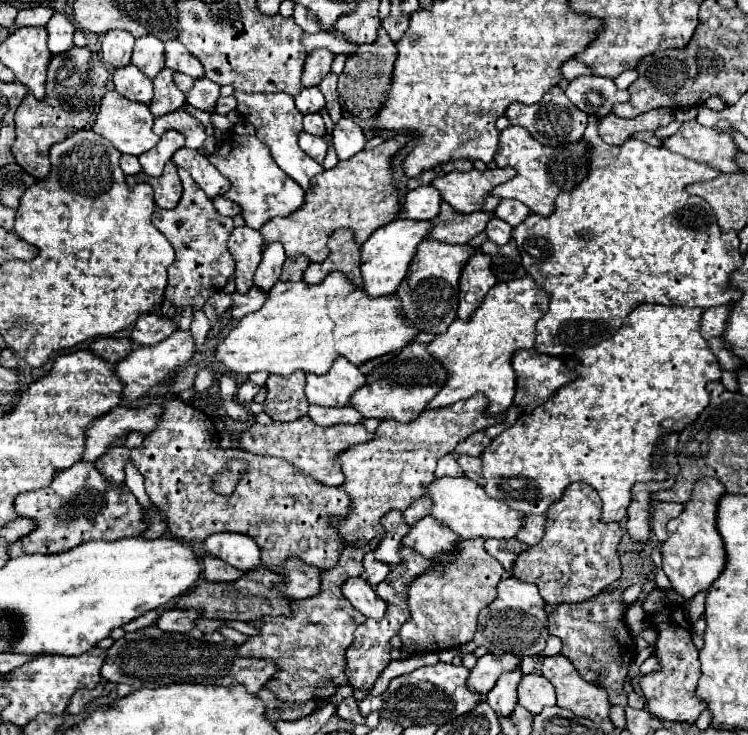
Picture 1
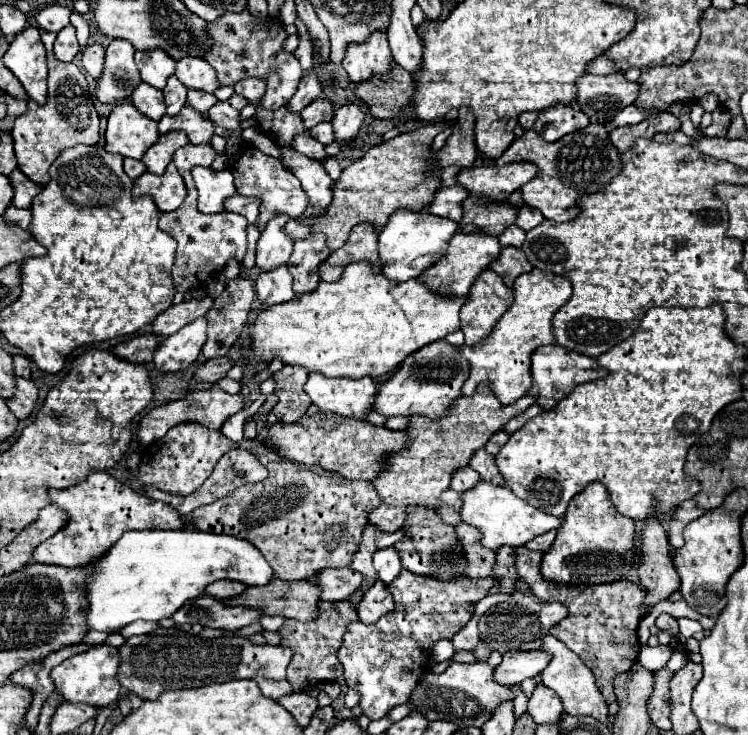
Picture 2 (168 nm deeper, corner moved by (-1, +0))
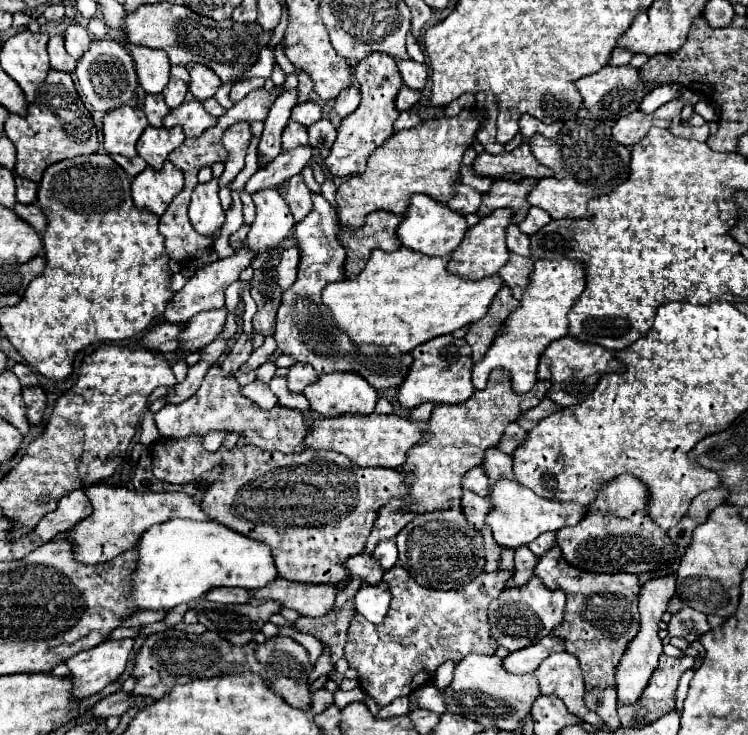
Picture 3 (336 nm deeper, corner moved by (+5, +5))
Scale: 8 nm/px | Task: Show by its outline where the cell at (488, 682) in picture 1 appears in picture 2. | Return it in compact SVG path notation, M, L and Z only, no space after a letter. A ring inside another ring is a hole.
M534 650L534 652L506 652L502 656L502 662L494 668L494 680L502 686L520 684L526 678L538 676L546 664L550 662L550 656L546 652Z

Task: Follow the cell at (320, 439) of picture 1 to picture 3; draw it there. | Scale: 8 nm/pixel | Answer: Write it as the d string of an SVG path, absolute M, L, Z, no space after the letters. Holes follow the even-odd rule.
M390 413L390 415L340 415L316 419L306 435L306 449L332 449L344 453L352 463L360 467L400 467L406 461L410 445L416 445L422 439L422 429L408 417Z

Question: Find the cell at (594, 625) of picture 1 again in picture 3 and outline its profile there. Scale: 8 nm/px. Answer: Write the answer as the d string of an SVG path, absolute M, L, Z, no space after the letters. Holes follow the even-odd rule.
M552 547L548 553L544 553L536 565L536 577L540 577L550 589L564 589L566 591L566 613L560 627L552 631L554 637L562 637L566 641L566 651L572 653L576 659L580 659L580 667L584 673L586 689L606 689L614 687L616 683L616 665L620 663L620 657L624 655L624 649L628 647L628 641L638 633L640 625L640 613L638 613L638 593L640 593L640 581L636 575L628 573L588 573L582 569L576 569L568 565L568 561L562 561L562 553L558 547Z

